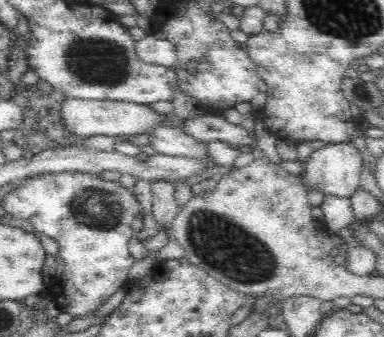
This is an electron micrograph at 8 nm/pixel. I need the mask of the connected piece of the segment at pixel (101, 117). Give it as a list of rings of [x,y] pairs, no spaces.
[[[64,98],[61,101],[62,122],[69,132],[78,136],[95,136],[95,134],[107,134],[107,136],[131,136],[131,134],[143,134],[149,129],[161,126],[167,116],[157,112],[150,104],[135,103],[119,100],[91,100]]]

